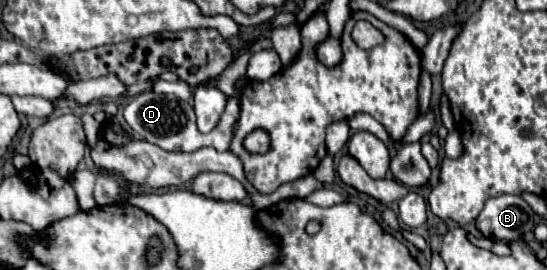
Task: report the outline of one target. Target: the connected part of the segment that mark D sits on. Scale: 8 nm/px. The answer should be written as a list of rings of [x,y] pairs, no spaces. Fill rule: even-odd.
[[[146,90],[138,96],[134,96],[126,106],[124,106],[124,120],[128,124],[128,128],[132,130],[132,134],[140,140],[146,140],[150,144],[160,146],[162,150],[174,150],[174,152],[194,152],[198,148],[204,146],[212,146],[218,152],[224,152],[230,146],[232,140],[232,126],[238,120],[238,112],[240,105],[237,99],[229,100],[226,104],[226,110],[218,122],[218,126],[208,132],[202,134],[196,128],[196,118],[194,118],[194,108],[176,98],[174,94],[156,94],[154,90]]]

